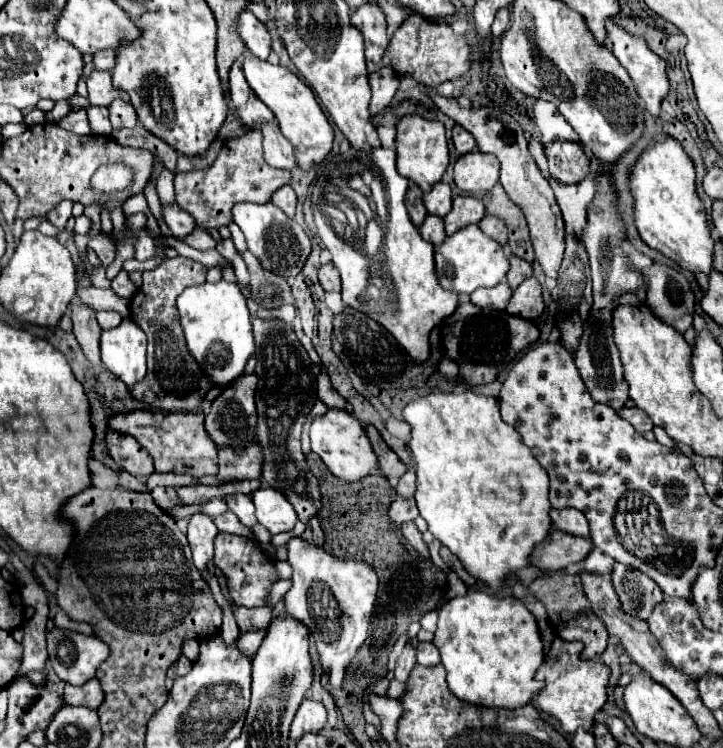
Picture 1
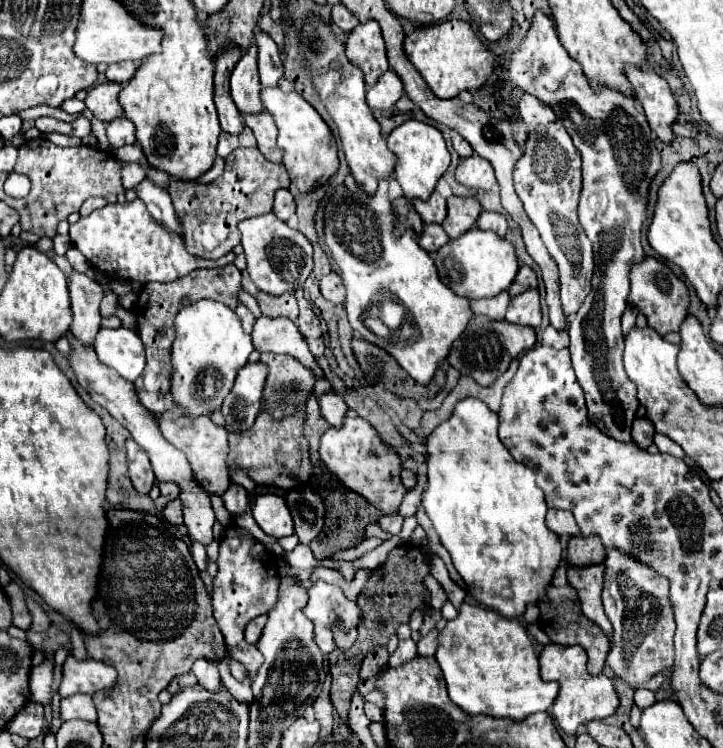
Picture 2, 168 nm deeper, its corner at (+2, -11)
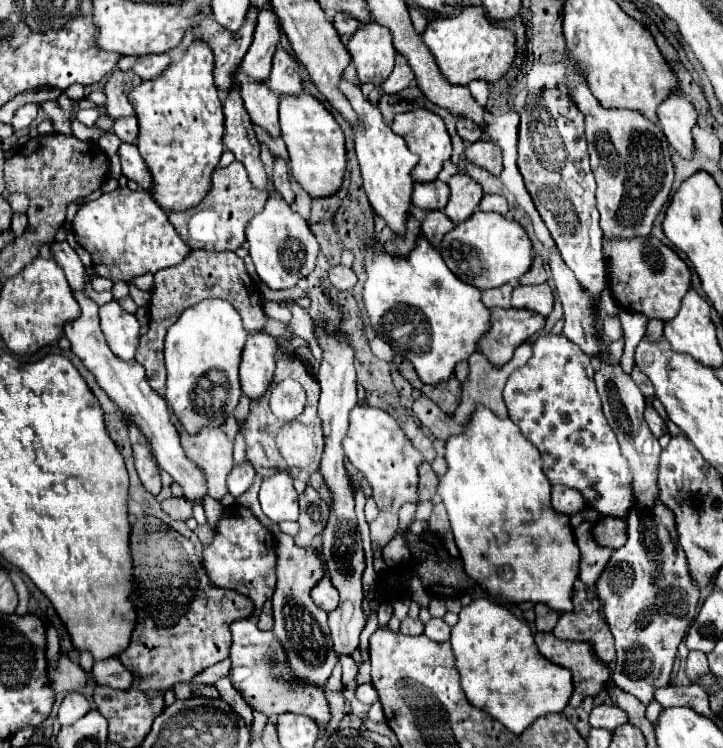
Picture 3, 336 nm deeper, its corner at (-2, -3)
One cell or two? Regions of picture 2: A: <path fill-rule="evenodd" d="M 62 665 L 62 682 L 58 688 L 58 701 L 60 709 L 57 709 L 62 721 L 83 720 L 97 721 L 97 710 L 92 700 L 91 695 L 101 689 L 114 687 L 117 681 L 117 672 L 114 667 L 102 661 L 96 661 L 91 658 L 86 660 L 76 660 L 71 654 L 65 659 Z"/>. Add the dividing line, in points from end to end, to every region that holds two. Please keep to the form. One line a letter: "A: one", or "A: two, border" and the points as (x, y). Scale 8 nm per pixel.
A: two, border (90, 696), (87, 693), (78, 692), (60, 698)

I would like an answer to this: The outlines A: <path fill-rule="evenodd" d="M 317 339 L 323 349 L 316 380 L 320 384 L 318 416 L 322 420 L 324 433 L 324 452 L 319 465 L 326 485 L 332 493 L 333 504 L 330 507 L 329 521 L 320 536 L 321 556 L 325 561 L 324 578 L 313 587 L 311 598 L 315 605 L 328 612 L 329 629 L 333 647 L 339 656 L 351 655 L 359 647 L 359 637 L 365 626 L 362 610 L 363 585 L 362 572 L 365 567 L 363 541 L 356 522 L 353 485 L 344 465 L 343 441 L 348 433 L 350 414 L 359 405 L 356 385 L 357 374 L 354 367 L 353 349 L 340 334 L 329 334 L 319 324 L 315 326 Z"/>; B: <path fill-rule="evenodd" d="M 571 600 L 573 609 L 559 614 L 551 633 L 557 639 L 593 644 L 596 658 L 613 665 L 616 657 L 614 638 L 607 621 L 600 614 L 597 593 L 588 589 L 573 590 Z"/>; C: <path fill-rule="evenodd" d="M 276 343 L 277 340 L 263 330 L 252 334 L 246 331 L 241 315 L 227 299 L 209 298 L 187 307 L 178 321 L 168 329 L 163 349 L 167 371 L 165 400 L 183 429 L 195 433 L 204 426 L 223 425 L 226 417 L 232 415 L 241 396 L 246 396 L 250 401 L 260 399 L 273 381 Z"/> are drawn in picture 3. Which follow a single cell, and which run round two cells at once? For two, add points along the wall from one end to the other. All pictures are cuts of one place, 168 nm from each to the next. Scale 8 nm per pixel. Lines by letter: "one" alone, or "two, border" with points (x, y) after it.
A: two, border (325, 573), (328, 575), (337, 594), (336, 606), (328, 612)
B: one
C: two, border (251, 334), (246, 339), (241, 350), (238, 366), (238, 380), (243, 395)

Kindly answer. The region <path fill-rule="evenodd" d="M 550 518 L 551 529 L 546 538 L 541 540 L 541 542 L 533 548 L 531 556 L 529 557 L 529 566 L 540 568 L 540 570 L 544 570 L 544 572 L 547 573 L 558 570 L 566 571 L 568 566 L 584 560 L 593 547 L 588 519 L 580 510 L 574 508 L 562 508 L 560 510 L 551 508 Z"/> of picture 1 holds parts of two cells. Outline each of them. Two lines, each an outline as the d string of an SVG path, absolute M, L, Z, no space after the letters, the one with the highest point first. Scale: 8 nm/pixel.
M551 508L550 518L551 529L591 541L588 519L580 510L574 508L555 510L555 508Z
M550 529L546 538L535 545L529 557L529 566L544 572L566 571L568 566L586 558L593 543L577 536L570 536L556 529Z

